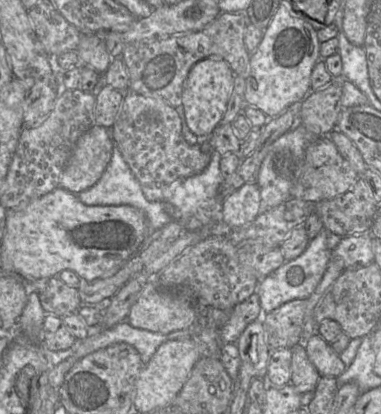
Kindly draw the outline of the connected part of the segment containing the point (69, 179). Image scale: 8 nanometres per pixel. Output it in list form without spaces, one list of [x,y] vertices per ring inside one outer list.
[[[93,124],[77,140],[59,186],[76,195],[92,187],[104,173],[112,152],[112,130]]]

